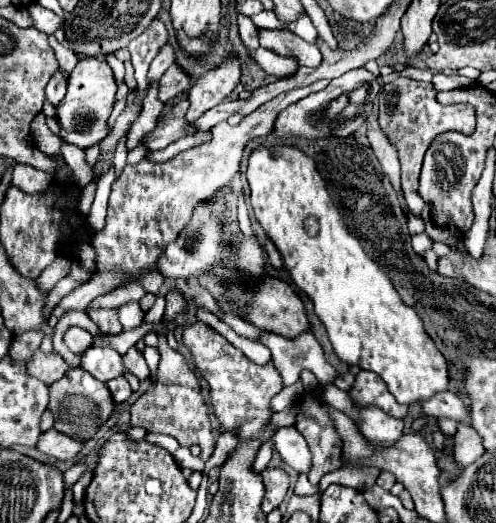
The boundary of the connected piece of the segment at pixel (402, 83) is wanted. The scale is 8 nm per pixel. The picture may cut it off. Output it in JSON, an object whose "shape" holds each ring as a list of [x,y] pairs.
{"shape":[[[400,77],[392,83],[386,83],[382,89],[382,95],[378,97],[380,101],[380,127],[388,141],[396,147],[398,159],[402,165],[402,189],[406,195],[408,209],[414,215],[420,215],[424,199],[418,195],[418,177],[420,177],[420,167],[424,153],[428,151],[430,143],[446,131],[458,131],[464,135],[470,135],[476,127],[476,117],[472,107],[468,103],[464,105],[442,105],[436,101],[438,91],[434,89],[432,83],[422,83],[414,81],[408,77]]]}

